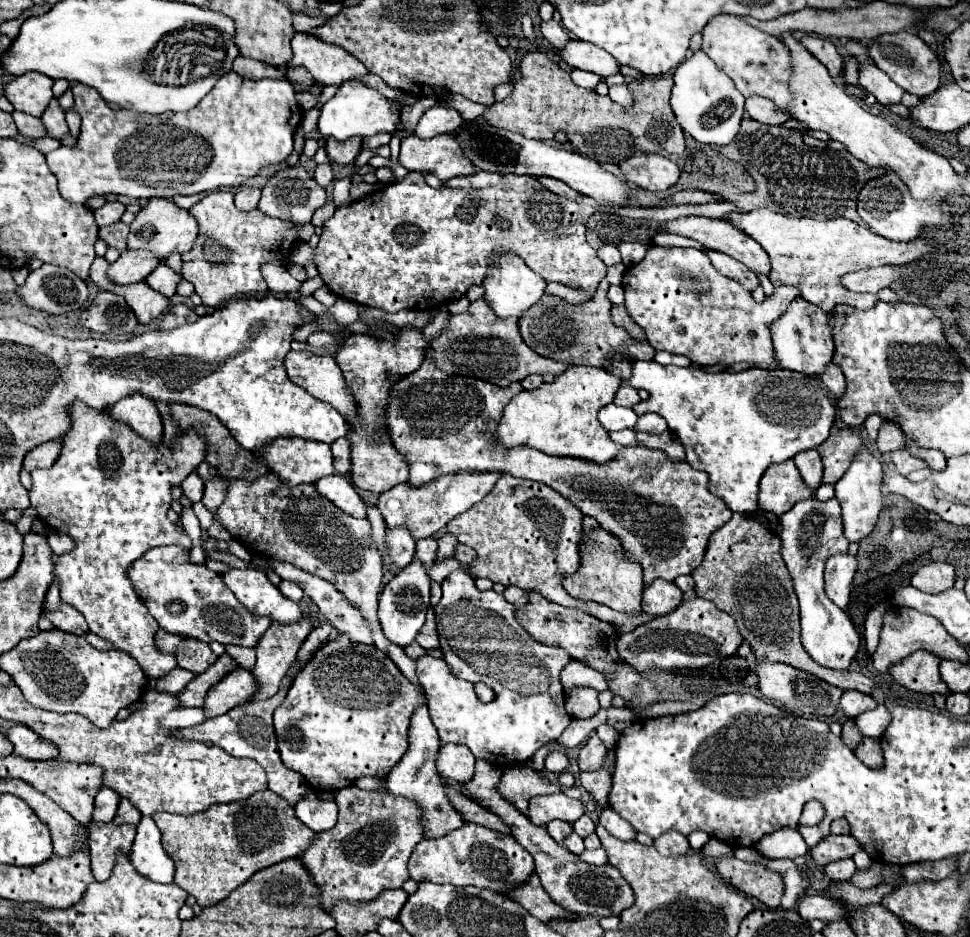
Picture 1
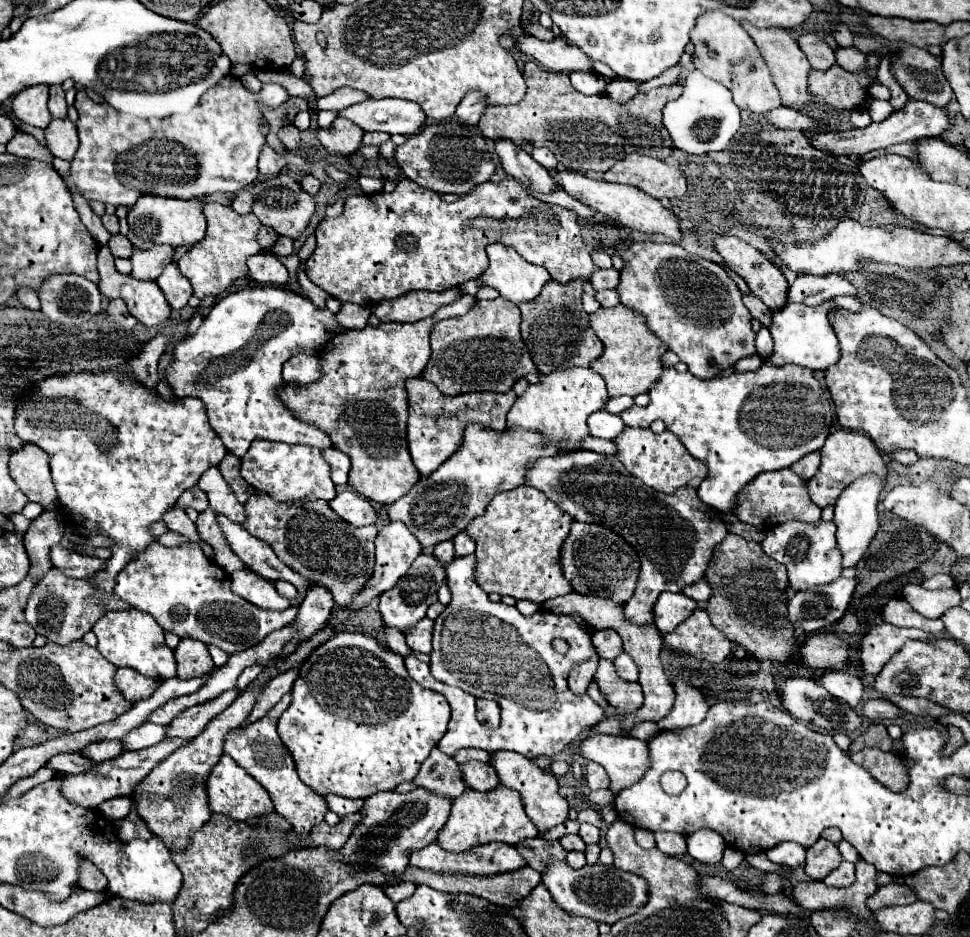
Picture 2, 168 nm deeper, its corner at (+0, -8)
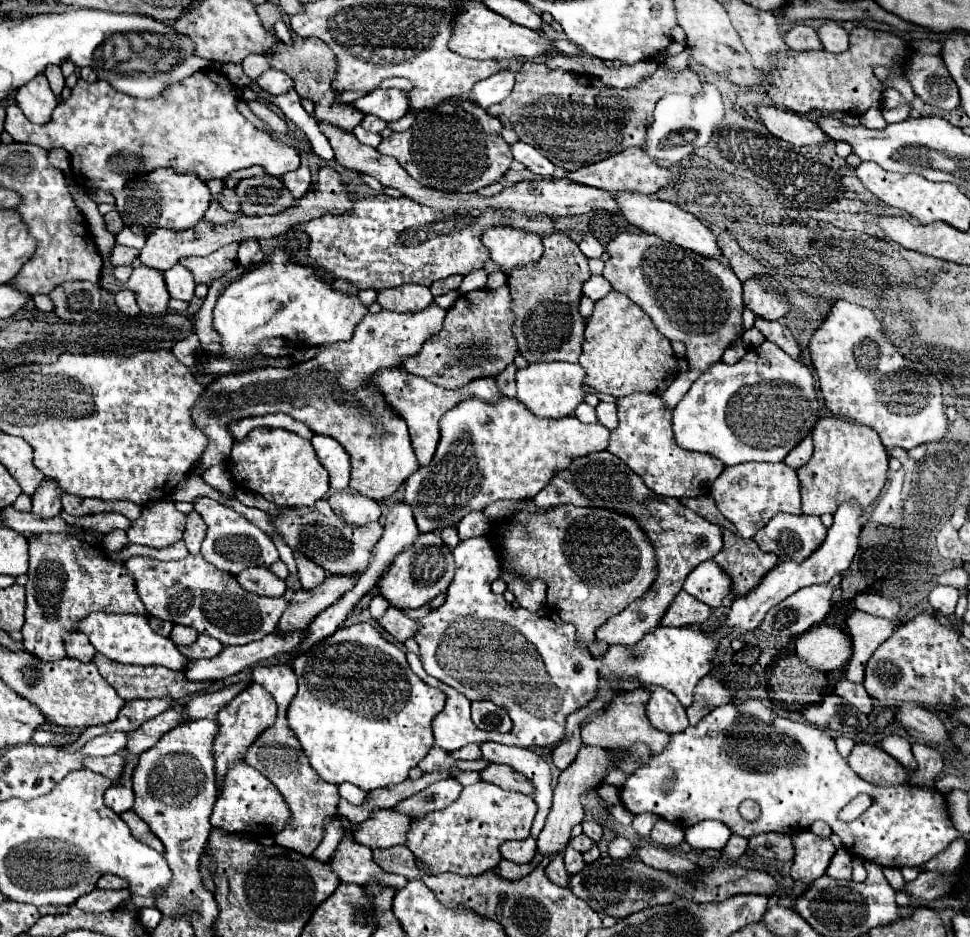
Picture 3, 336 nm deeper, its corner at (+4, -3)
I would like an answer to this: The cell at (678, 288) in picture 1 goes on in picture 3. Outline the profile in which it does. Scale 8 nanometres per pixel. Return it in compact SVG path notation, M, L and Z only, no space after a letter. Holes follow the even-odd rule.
M622 232L606 246L610 260L602 276L616 292L626 294L638 304L654 322L654 326L670 340L686 346L688 372L678 378L660 394L664 406L674 408L676 402L688 392L688 386L708 370L708 366L722 360L722 354L742 334L742 282L724 264L714 258L700 256L676 244L664 242L656 234L630 234Z

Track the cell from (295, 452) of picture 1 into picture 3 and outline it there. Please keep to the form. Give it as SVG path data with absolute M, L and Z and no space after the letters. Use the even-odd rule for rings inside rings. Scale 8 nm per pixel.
M256 428L242 442L234 442L228 472L238 488L258 492L278 506L312 506L316 500L324 498L330 488L328 472L318 462L310 440L286 430Z

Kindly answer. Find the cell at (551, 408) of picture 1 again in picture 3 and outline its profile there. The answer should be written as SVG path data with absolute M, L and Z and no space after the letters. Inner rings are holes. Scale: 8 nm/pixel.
M538 362L530 364L516 372L516 384L518 384L518 396L532 414L538 418L564 418L572 416L576 406L584 402L586 390L584 390L584 378L586 372L580 364L568 364L568 362Z

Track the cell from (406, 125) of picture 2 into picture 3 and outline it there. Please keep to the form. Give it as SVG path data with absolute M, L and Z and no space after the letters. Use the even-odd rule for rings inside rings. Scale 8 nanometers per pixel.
M378 88L372 94L354 100L352 106L362 114L372 114L384 122L396 122L404 114L408 114L408 98L404 98L404 92L396 88Z

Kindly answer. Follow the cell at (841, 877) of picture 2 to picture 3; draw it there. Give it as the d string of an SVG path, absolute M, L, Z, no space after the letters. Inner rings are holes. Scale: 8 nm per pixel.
M836 850L826 874L836 880L852 880L852 856L848 850Z

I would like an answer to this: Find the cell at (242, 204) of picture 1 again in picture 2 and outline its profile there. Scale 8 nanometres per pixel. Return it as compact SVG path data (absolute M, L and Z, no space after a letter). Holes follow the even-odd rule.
M240 191L236 193L236 197L232 199L232 209L240 215L246 215L250 213L250 207L252 207L252 195L250 191Z

